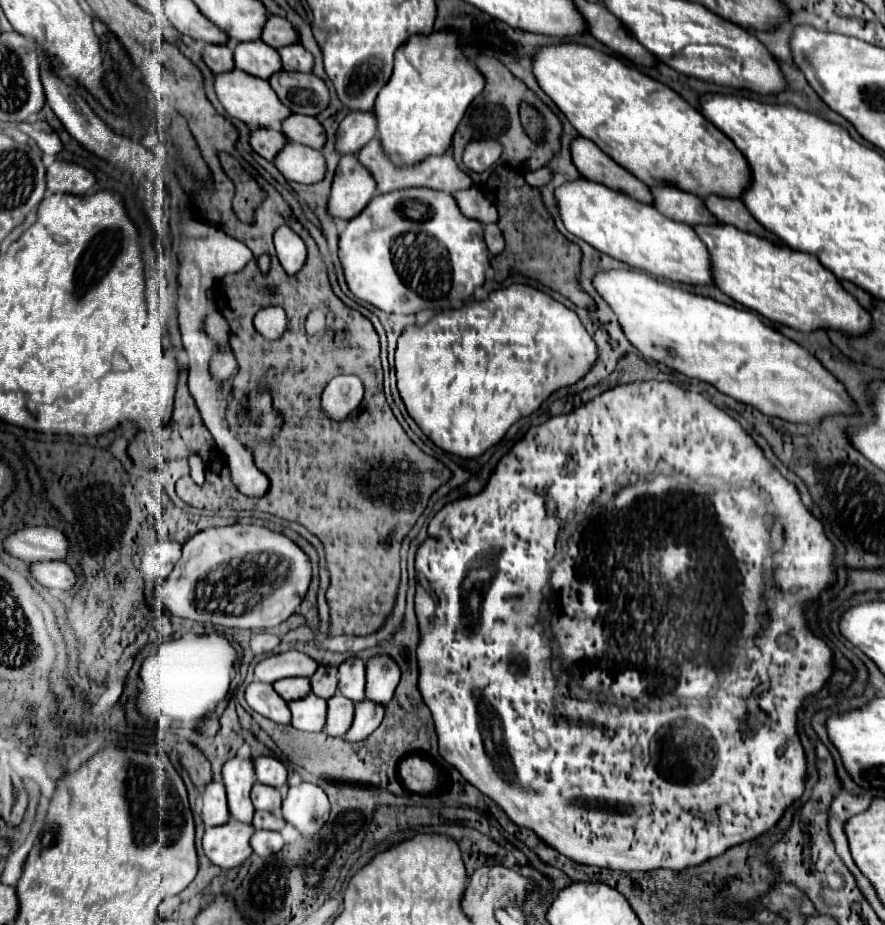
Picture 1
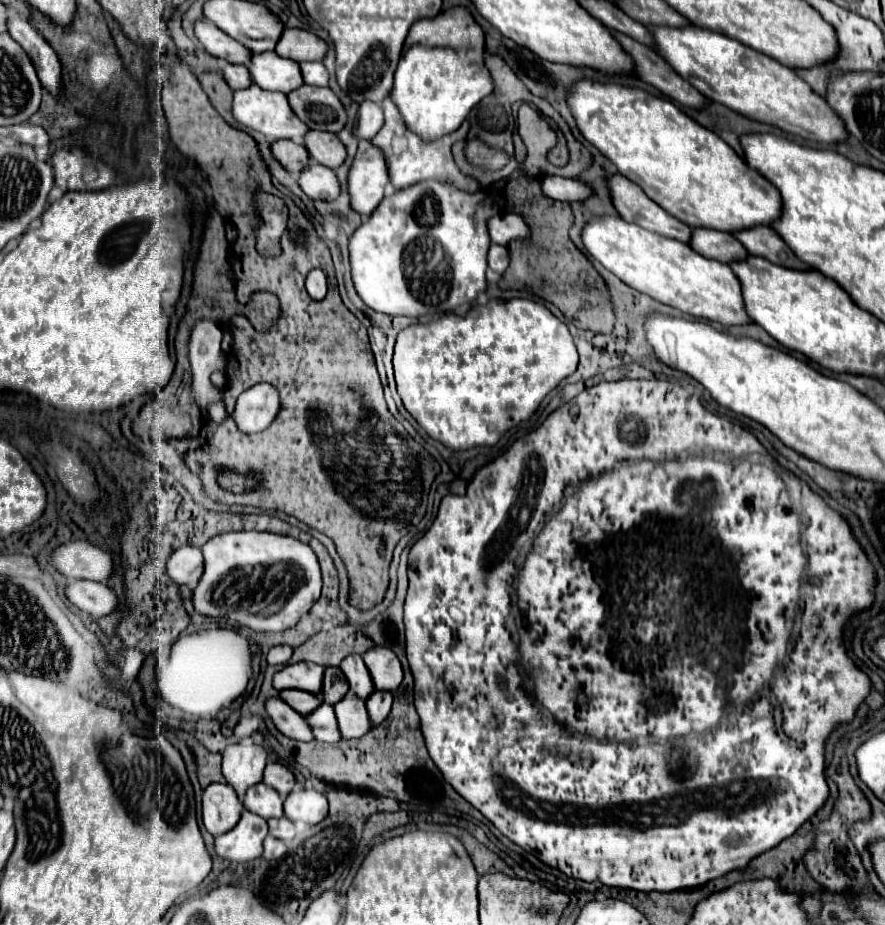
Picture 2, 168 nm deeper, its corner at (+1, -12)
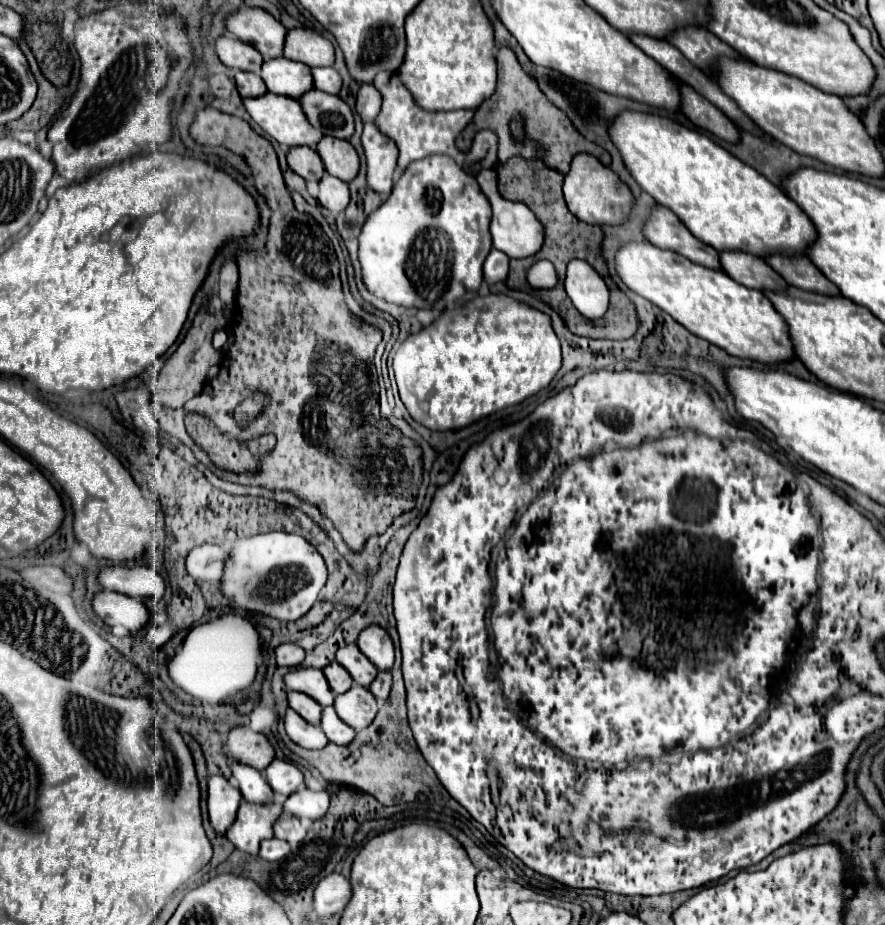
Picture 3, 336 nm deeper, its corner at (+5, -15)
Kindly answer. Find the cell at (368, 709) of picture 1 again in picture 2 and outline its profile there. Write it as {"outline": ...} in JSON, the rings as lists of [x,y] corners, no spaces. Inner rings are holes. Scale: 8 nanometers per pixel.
{"outline":[[[374,691],[368,699],[366,699],[366,709],[370,715],[370,727],[374,729],[376,725],[380,725],[382,721],[386,721],[388,713],[390,713],[390,705],[392,705],[392,693],[382,693],[382,691]]]}

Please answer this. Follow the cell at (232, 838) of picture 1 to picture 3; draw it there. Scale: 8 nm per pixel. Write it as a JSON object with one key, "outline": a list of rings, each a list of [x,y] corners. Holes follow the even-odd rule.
{"outline":[[[242,800],[238,808],[238,816],[230,830],[226,832],[226,838],[242,852],[258,854],[258,846],[264,838],[272,838],[272,824],[276,816],[282,812],[282,802],[272,804],[248,804]]]}

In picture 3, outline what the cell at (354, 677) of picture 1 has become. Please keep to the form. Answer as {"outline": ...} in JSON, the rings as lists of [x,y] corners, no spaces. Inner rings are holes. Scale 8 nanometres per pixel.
{"outline":[[[348,644],[336,652],[336,660],[350,672],[356,684],[360,686],[370,686],[372,680],[376,678],[376,666],[360,652],[356,644]]]}

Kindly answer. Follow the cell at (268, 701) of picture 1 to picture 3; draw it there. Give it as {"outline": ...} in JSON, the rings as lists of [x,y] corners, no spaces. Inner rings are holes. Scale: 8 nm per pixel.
{"outline":[[[294,710],[286,712],[286,732],[302,748],[314,748],[320,750],[328,744],[328,738],[324,736],[322,728],[308,724],[302,716],[298,716]]]}

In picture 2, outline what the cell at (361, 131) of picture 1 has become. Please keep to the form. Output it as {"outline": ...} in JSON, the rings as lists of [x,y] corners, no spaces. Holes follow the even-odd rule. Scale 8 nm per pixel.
{"outline":[[[370,101],[362,103],[360,109],[358,109],[358,123],[356,123],[354,135],[358,139],[372,141],[372,137],[382,129],[382,125],[384,125],[382,109],[376,103],[370,103]]]}

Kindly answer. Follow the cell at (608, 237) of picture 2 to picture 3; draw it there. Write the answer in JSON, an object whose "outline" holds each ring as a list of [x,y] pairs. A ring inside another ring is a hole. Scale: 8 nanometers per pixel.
{"outline":[[[642,242],[624,244],[616,254],[616,262],[620,278],[632,292],[644,296],[694,336],[708,340],[730,356],[760,364],[796,360],[788,324],[776,312],[772,302],[762,292],[744,288],[726,272],[704,268],[672,250]]]}

